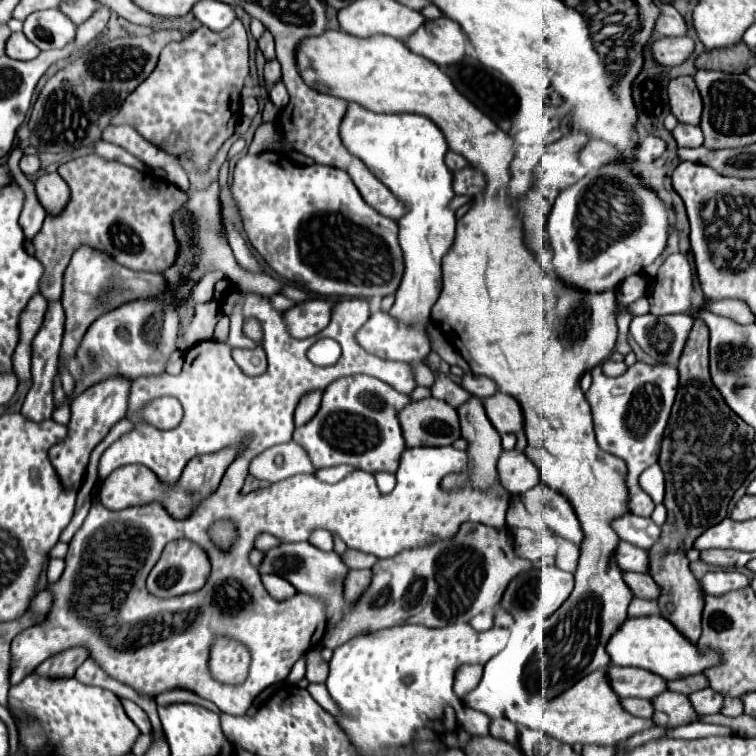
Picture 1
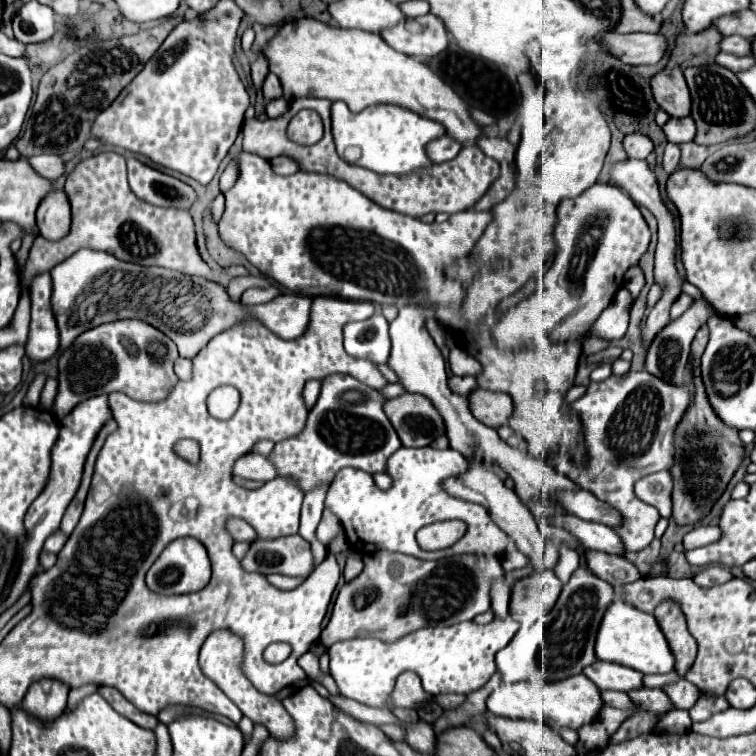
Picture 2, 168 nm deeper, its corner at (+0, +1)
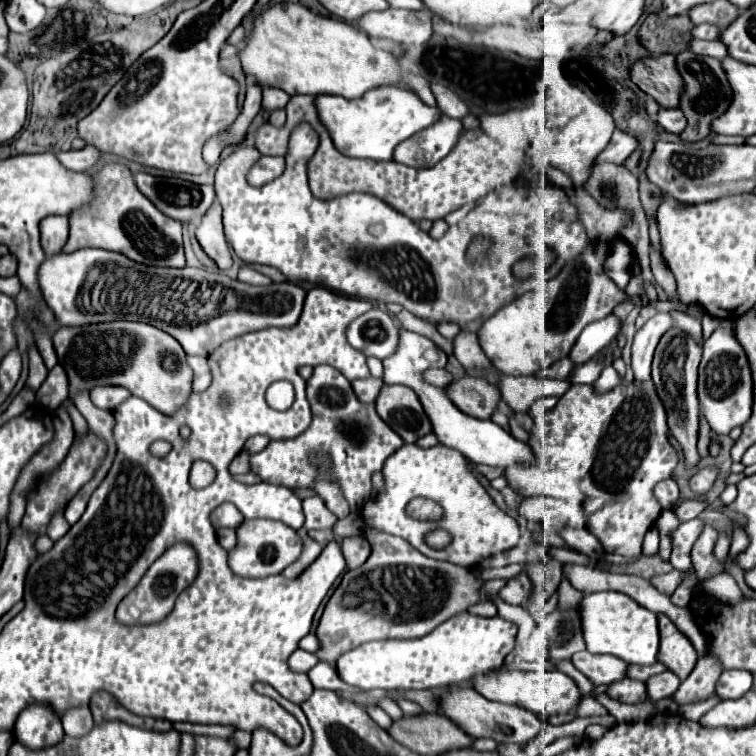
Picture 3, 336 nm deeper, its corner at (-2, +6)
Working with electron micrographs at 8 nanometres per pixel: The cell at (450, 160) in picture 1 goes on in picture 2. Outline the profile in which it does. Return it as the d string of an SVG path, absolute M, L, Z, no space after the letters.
M444 135L444 137L440 137L428 145L428 157L436 163L444 163L444 161L454 159L460 153L460 149L462 149L460 143L456 143L448 135Z

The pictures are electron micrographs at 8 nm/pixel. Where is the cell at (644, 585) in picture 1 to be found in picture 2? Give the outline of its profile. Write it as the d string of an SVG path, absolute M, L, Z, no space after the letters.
M588 551L586 553L588 567L600 579L608 581L614 587L624 587L628 583L638 581L640 571L622 555L608 555L602 551Z

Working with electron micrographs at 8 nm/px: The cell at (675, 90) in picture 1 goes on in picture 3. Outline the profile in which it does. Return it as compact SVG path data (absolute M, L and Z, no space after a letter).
M660 54L660 56L646 56L636 60L630 66L630 78L632 82L644 90L646 94L650 94L662 108L676 108L680 102L680 94L682 94L682 78L678 76L676 70L676 56L674 54Z

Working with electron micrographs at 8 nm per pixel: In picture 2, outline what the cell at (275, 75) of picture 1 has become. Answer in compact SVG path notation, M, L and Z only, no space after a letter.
M268 73L264 85L262 85L262 91L264 91L264 99L270 101L274 97L280 97L282 95L282 83L280 79L274 75L274 73Z

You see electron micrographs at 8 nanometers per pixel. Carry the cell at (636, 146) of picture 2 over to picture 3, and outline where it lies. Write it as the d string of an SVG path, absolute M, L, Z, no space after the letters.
M614 130L610 144L606 146L606 150L602 152L602 156L598 156L598 162L614 162L614 164L622 164L634 150L638 148L638 140L626 132Z

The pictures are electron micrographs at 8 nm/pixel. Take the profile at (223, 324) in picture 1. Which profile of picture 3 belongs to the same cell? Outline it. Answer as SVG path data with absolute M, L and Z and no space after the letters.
M218 202L212 204L208 214L202 218L202 224L196 228L196 240L220 270L228 270L232 266L230 250L222 232L222 208Z

